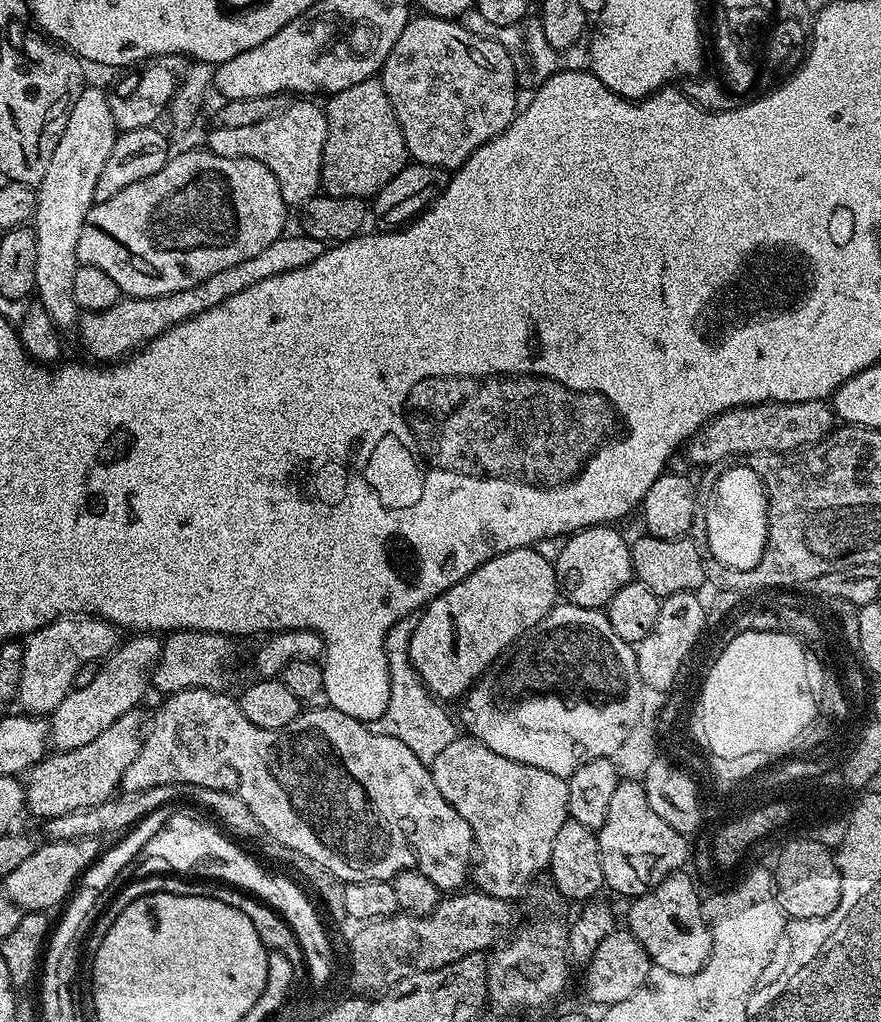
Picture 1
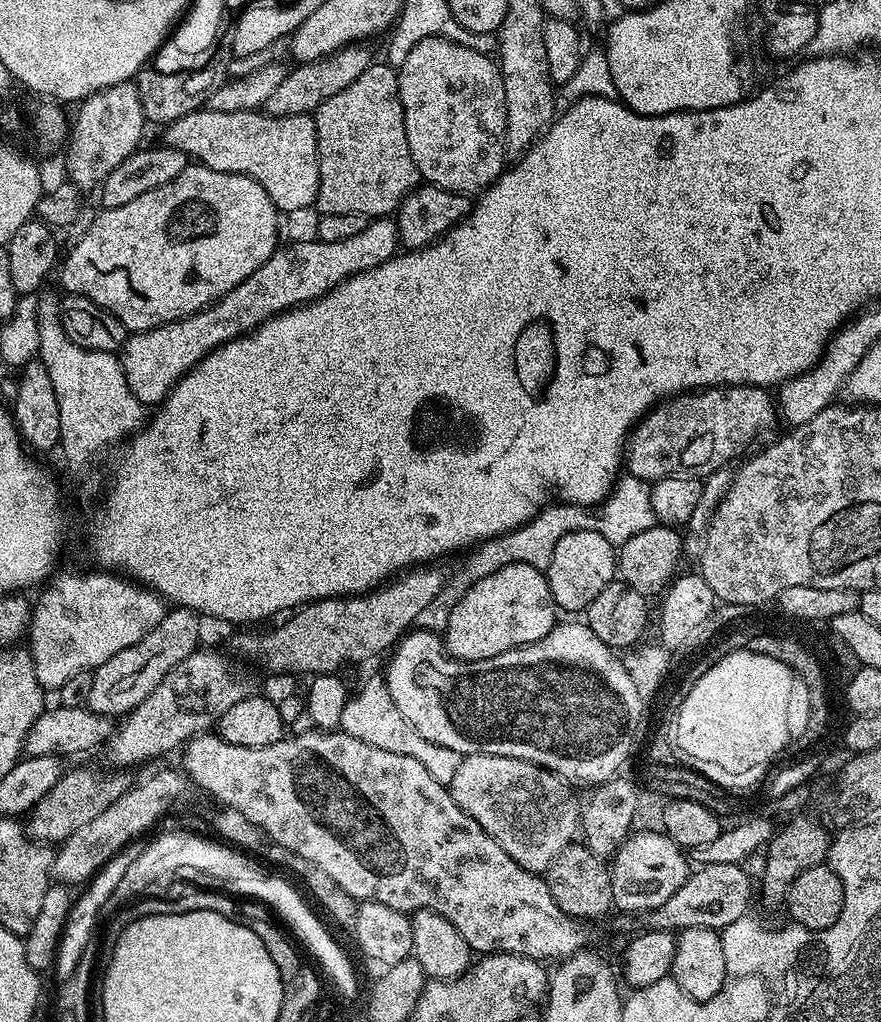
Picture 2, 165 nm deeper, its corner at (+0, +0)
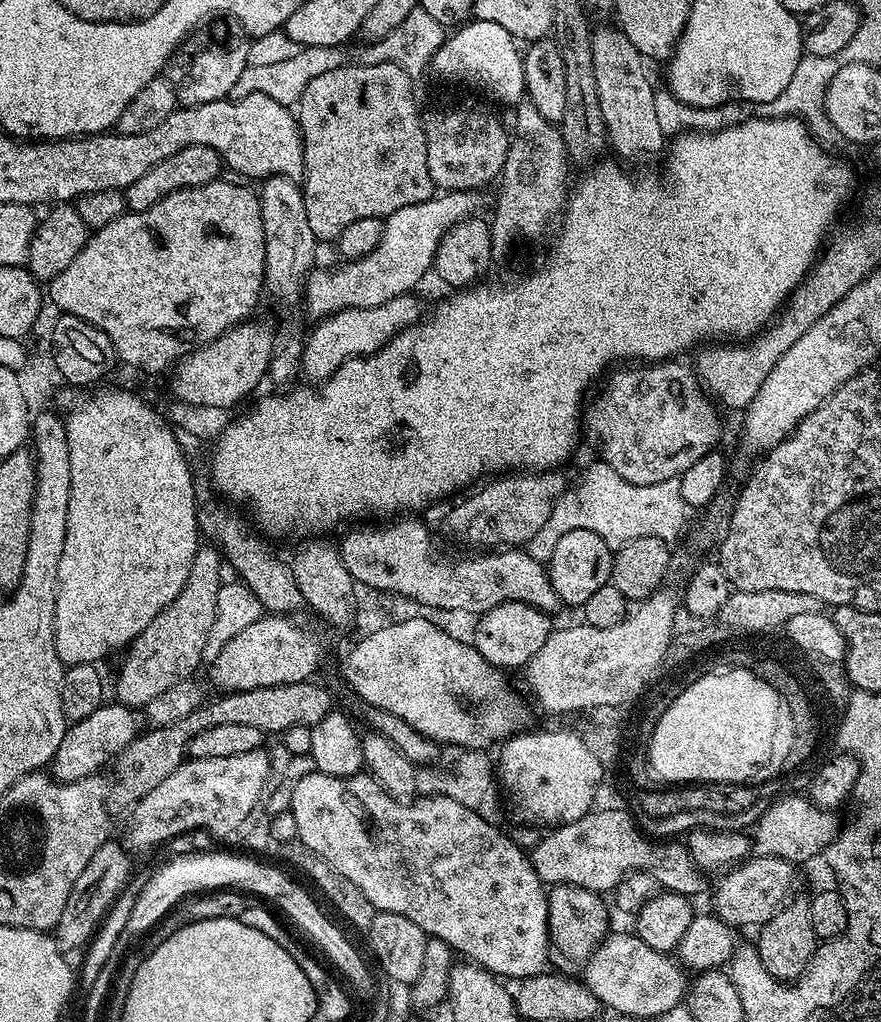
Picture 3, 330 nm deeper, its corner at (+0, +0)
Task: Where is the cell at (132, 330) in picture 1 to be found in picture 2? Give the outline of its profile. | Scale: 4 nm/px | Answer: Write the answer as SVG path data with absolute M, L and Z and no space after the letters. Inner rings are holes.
M376 218L368 223L362 234L354 234L354 238L346 238L342 242L322 242L309 238L301 244L277 247L272 257L262 262L262 266L258 266L250 278L234 286L234 290L230 290L215 304L209 304L193 316L183 316L181 320L145 332L133 332L125 339L118 359L134 398L138 398L145 406L158 406L168 396L170 389L195 364L199 364L201 358L221 344L251 332L256 325L271 316L319 300L349 276L370 270L397 255L399 244L400 235L396 232L395 219Z

